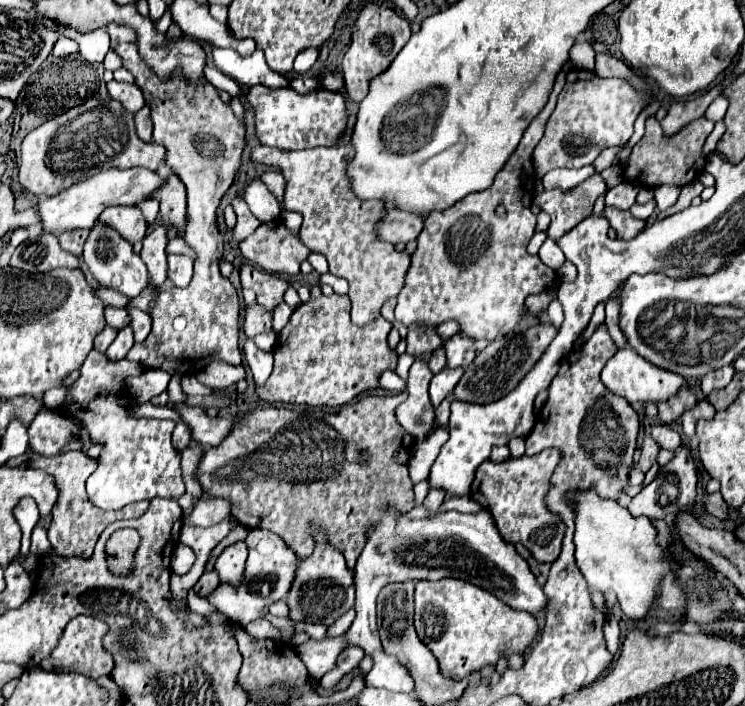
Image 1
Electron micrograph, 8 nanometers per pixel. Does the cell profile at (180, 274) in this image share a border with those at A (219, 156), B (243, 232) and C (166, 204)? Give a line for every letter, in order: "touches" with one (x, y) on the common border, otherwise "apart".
A: touches (189, 282)
B: apart
C: apart

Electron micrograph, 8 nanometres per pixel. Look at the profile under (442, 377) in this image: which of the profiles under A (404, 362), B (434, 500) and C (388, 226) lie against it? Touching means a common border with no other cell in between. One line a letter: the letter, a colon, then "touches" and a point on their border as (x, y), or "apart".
A: apart
B: apart
C: apart

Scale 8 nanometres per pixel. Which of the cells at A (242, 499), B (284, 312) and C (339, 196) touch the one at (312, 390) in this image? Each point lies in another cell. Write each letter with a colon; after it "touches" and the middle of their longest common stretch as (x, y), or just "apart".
A: touches (328, 409)
B: touches (287, 322)
C: touches (352, 319)

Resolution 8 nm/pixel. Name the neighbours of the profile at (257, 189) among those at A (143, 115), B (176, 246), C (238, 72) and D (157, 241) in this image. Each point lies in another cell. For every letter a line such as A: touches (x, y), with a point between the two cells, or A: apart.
A: apart
B: apart
C: apart
D: apart

